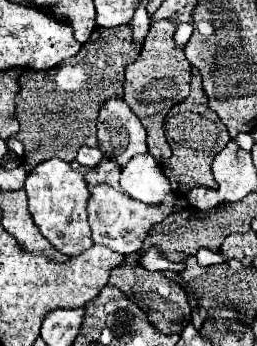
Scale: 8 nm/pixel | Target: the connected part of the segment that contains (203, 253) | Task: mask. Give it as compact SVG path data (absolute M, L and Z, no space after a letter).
M199 249L195 257L197 257L197 263L201 263L203 267L209 267L209 265L215 265L215 263L221 263L223 261L223 255L221 253L213 253L209 249Z

